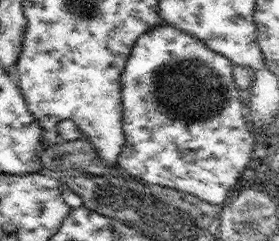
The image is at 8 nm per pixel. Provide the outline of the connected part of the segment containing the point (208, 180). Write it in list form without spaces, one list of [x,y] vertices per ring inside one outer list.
[[[160,23],[138,37],[131,49],[125,69],[122,71],[122,127],[125,135],[125,144],[118,156],[117,164],[128,173],[138,176],[140,180],[191,193],[196,197],[202,198],[202,201],[207,201],[215,205],[217,208],[222,207],[228,200],[228,191],[236,187],[239,177],[241,177],[242,172],[248,167],[248,163],[250,163],[250,158],[252,157],[252,150],[255,146],[254,134],[252,134],[250,126],[248,127],[246,120],[244,120],[248,110],[245,101],[248,100],[248,97],[246,97],[245,91],[242,91],[236,85],[234,77],[232,77],[233,66],[230,59],[212,51],[212,49],[208,48],[197,37],[191,36],[174,26]]]

